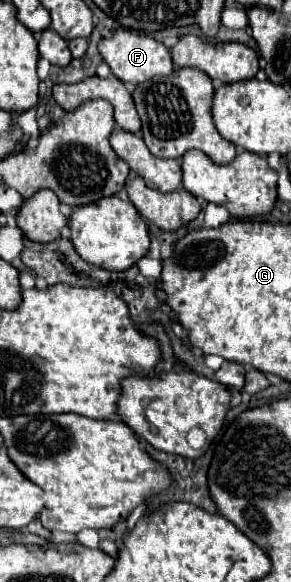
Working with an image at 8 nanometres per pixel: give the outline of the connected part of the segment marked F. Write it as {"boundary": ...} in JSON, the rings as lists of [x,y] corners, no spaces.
{"boundary":[[[117,29],[113,39],[103,39],[99,43],[99,51],[101,51],[105,63],[111,67],[113,75],[129,85],[139,85],[145,79],[151,79],[155,75],[167,77],[167,75],[173,75],[173,71],[175,71],[171,51],[163,43],[159,43],[147,35],[131,33],[129,29]]]}

